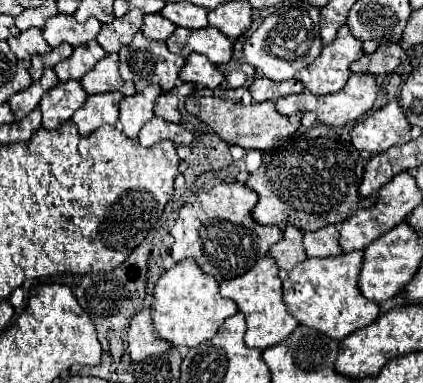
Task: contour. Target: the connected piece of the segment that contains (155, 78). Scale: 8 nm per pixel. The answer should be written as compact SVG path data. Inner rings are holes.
M141 32L133 42L119 50L119 72L125 82L133 82L137 92L159 84L165 92L177 86L185 58L171 54L165 42L149 42Z

